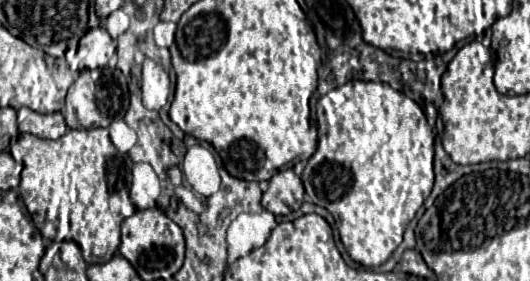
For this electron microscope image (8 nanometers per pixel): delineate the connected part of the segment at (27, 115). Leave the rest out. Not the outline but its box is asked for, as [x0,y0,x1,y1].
[18,108,68,138]

